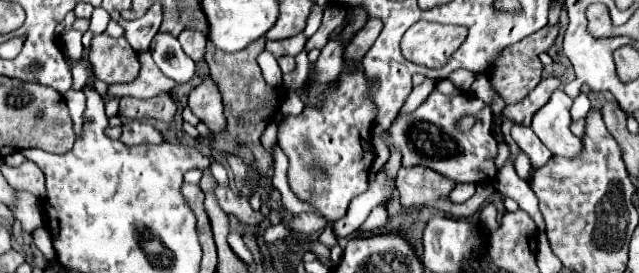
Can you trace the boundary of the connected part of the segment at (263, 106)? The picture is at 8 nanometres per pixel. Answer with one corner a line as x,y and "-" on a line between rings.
260,37
258,41
250,43
244,51
238,53
226,53
216,49
212,43
208,43
206,49
206,63
210,65
210,75
214,79
214,83
218,85
218,89
222,91
222,103
224,103
224,115
228,119
228,127
222,133
214,133
214,149
222,151
222,153
230,153
234,155
234,145
240,141
244,145
250,147
250,151
254,153
256,159
256,167
260,171
264,171
266,175
272,175
272,167
274,167
274,159
270,153
266,153
260,145
260,135
264,133
268,121
272,121
276,109
280,107
280,99
274,99
276,89
272,89
264,77
262,71
256,63
256,57
264,51
266,47
266,39

